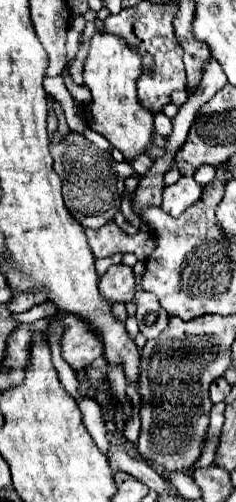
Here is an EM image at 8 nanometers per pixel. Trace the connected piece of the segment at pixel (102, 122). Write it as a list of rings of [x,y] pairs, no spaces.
[[[97,26],[97,32],[91,38],[91,46],[89,46],[89,58],[85,62],[85,70],[83,70],[83,78],[85,78],[85,86],[91,90],[93,94],[93,102],[91,102],[91,120],[89,126],[91,130],[99,132],[103,138],[109,140],[111,148],[117,148],[123,156],[125,162],[133,162],[137,156],[145,154],[147,148],[153,144],[153,114],[147,114],[147,110],[143,110],[143,106],[139,106],[137,100],[137,78],[139,78],[139,70],[141,70],[141,58],[139,54],[135,54],[135,50],[131,50],[123,38],[115,38],[113,34],[103,34],[101,26]]]

